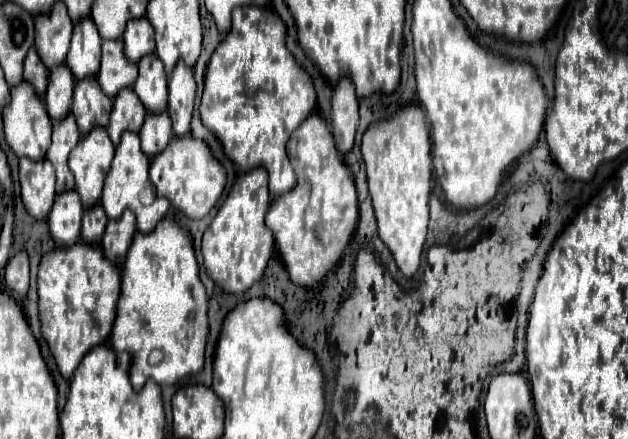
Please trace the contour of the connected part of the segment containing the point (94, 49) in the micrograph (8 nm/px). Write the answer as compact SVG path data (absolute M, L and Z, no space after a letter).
M89 17L75 21L65 65L69 65L71 73L77 79L91 77L99 69L99 57L101 57L101 35L97 33L93 21Z

